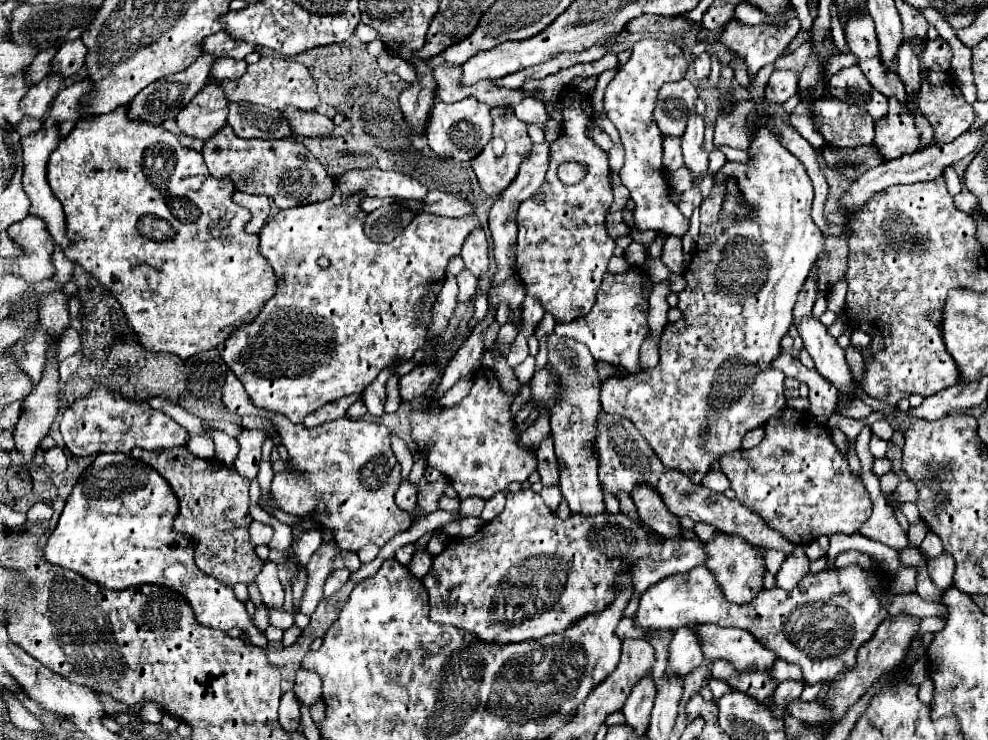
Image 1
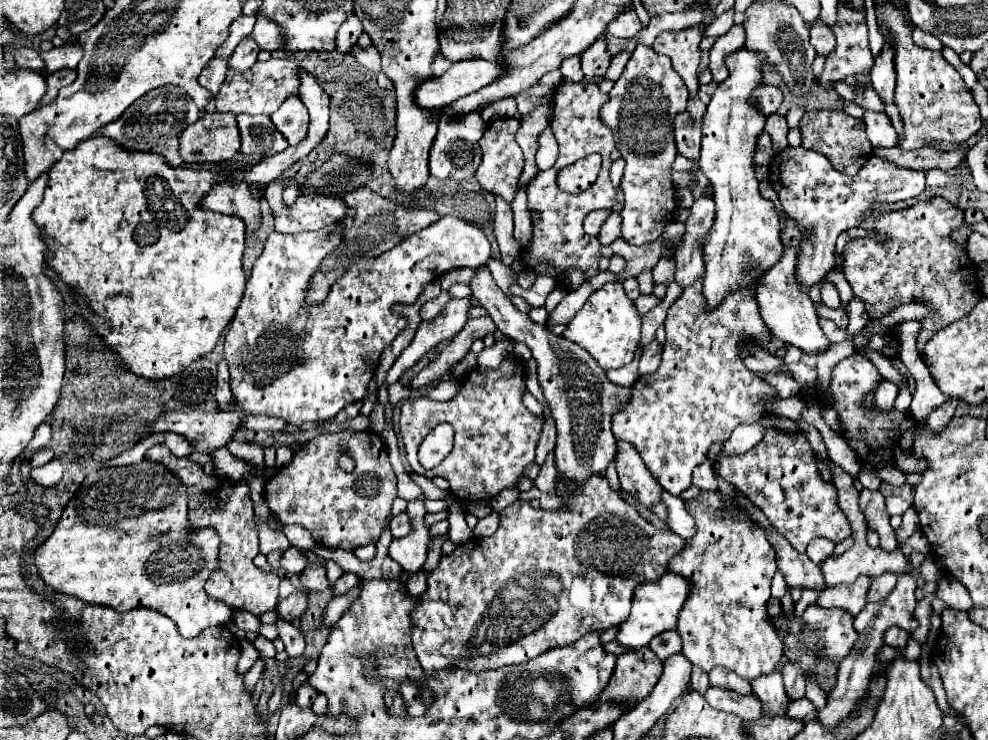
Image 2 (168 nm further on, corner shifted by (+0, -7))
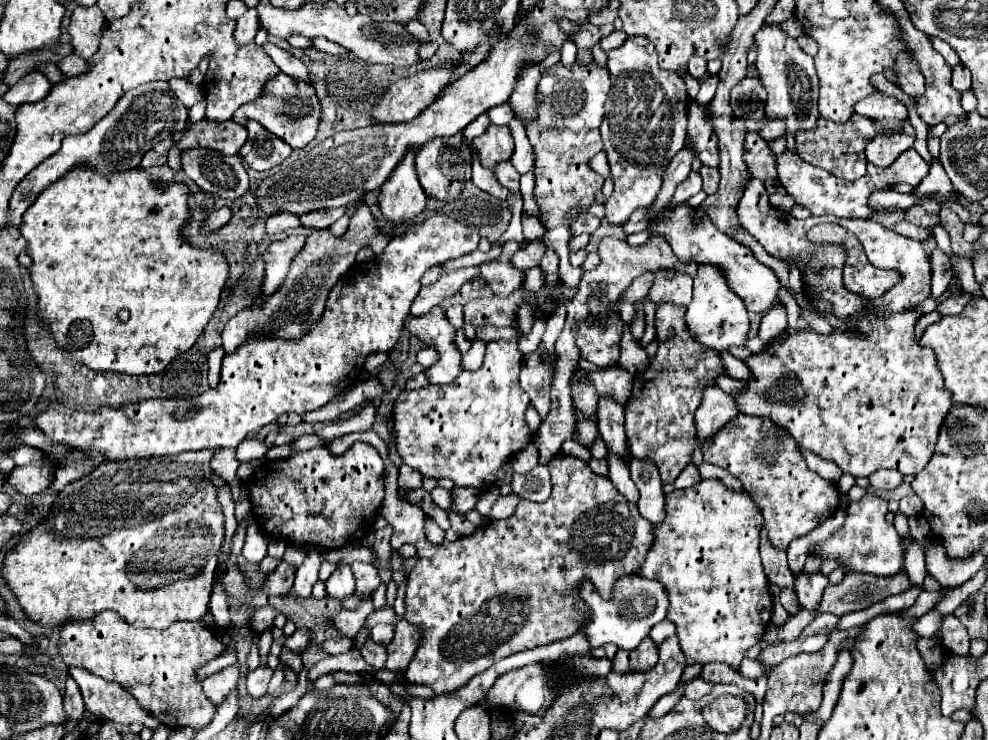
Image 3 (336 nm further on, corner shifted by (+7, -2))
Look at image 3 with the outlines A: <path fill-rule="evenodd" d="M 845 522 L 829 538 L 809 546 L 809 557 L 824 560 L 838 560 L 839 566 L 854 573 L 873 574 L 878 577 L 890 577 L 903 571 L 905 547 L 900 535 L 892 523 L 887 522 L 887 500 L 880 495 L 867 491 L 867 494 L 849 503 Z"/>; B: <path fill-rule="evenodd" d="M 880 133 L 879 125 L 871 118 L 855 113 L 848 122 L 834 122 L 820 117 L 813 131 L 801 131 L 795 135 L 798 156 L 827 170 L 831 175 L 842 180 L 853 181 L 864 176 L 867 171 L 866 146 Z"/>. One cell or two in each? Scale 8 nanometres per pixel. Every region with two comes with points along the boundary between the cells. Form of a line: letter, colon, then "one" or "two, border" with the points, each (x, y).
A: one
B: one

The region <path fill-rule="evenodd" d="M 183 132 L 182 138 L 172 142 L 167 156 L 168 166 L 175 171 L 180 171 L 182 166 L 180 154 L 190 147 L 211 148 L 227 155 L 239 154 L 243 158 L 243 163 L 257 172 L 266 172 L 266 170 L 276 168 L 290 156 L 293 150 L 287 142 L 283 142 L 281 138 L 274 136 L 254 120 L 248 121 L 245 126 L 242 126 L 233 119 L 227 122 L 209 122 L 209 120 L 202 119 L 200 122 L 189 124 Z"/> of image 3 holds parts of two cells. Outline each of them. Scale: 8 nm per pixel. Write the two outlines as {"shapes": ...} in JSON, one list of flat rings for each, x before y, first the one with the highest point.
{"shapes":[[[202,119,189,124,183,132,182,138,172,142,167,156,168,166,175,171,180,171,182,166,180,154,190,147,211,148,221,154,234,155,239,154,248,138,247,128,233,119,227,122,209,122]],[[248,121,245,127,248,138,239,150,239,156,246,166,257,172,266,172,276,168,290,156,293,150,291,146,258,122]]]}

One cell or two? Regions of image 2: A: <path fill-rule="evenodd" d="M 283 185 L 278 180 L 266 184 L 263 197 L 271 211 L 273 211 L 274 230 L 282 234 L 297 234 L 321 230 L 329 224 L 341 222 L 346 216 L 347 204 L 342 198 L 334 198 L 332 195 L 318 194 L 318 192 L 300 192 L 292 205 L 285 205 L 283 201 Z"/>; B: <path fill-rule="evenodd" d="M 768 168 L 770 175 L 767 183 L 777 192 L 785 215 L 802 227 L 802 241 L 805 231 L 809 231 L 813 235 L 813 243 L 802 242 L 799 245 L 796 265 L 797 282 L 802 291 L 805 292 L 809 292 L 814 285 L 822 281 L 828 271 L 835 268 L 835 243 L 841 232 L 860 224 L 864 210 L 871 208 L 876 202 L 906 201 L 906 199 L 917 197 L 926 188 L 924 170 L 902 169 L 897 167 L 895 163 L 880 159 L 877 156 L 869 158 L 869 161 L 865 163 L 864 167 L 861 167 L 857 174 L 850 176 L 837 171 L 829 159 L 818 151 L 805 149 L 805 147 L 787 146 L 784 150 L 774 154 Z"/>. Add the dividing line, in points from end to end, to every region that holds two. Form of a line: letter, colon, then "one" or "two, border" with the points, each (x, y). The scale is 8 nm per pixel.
A: one
B: one

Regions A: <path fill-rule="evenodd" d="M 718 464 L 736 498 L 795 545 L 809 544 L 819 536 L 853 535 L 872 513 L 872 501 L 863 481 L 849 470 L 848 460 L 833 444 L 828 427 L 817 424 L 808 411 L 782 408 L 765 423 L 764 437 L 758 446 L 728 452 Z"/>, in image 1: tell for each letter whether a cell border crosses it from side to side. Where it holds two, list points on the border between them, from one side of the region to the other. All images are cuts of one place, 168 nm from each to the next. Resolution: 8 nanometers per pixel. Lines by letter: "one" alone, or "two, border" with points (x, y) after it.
A: one

